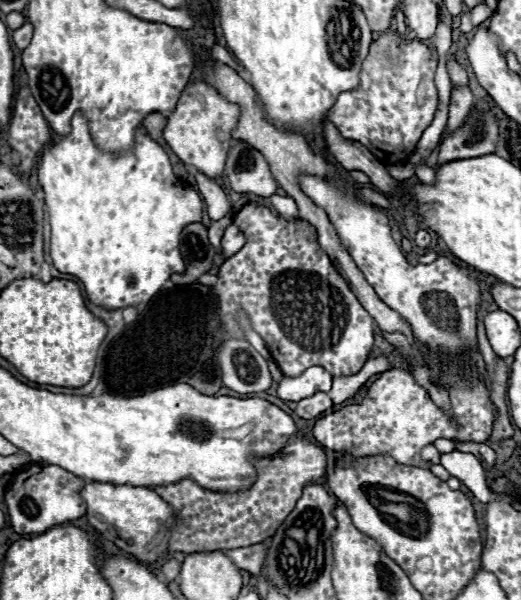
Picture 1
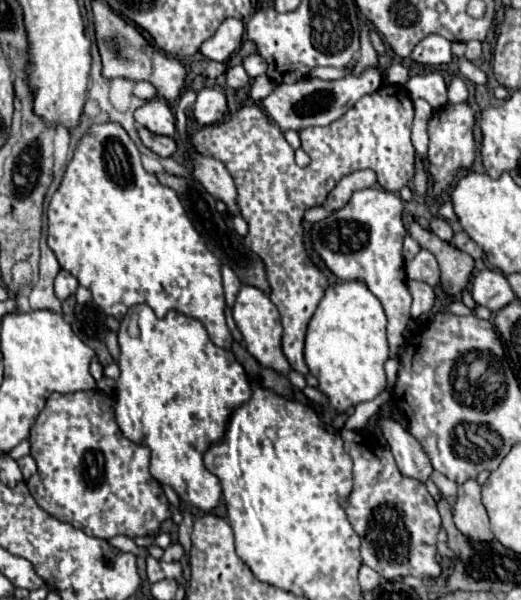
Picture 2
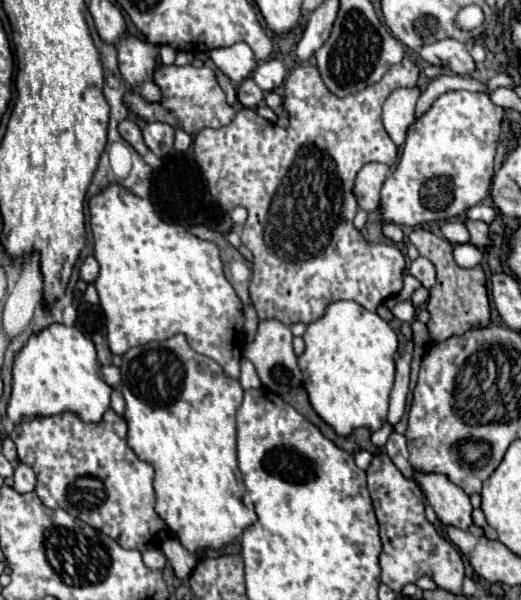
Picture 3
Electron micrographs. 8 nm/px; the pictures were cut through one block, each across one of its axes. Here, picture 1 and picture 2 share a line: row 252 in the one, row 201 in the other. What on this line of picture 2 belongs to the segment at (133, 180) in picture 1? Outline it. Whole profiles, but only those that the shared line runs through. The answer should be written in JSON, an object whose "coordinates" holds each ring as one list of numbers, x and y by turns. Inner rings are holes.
{"coordinates":[[98,124,82,136,62,184,48,206,48,246,56,254,60,266,92,292,94,302,108,316,122,320,126,310,134,304,148,304,158,318,176,310,200,320,206,326,210,340,216,346,230,350,232,336,224,320,222,262,204,246,204,240,192,226,178,194,172,188,162,186,154,174,148,174,142,168,140,152,120,124]]}

